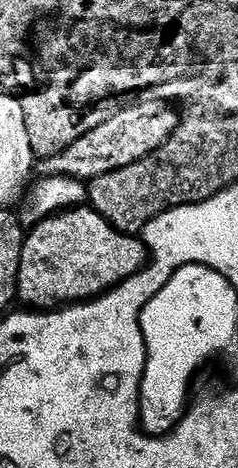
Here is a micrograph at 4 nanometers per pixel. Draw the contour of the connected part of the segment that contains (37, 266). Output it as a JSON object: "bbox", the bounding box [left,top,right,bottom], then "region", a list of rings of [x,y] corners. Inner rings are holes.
{"bbox":[17,205,150,309],"region":[[[82,205],[68,211],[58,211],[56,215],[34,225],[25,236],[25,244],[21,246],[17,299],[25,302],[29,309],[57,309],[62,305],[84,303],[112,291],[125,279],[139,274],[150,259],[144,238],[117,231],[108,219],[104,219],[92,207]]]}

